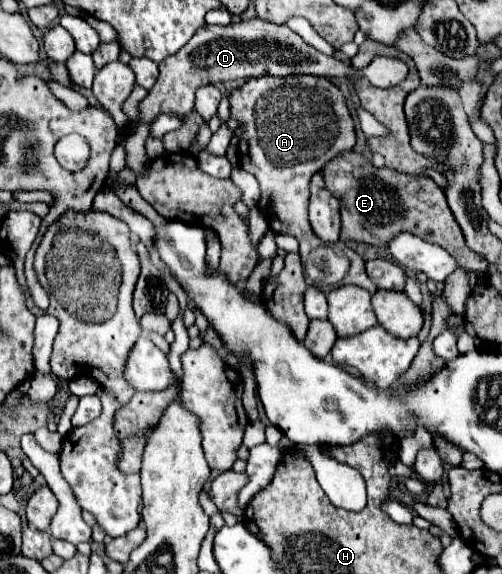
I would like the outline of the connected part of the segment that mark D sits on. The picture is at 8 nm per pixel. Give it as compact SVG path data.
M259 18L253 20L241 20L233 22L229 26L203 26L193 34L193 38L173 56L165 58L159 64L159 78L155 86L149 90L147 98L139 104L141 108L141 124L133 136L125 140L127 150L127 166L135 170L135 174L143 174L145 166L149 164L149 158L145 154L145 138L149 136L149 122L155 120L161 112L173 112L173 114L189 114L193 110L195 102L195 90L205 84L217 84L227 80L243 80L253 76L293 76L293 74L313 74L313 76L365 76L373 86L377 88L389 88L397 86L405 80L407 64L401 58L389 58L389 56L377 56L373 62L357 72L351 66L325 56L303 42L301 36L297 36L293 30L289 30L285 24L277 26Z

